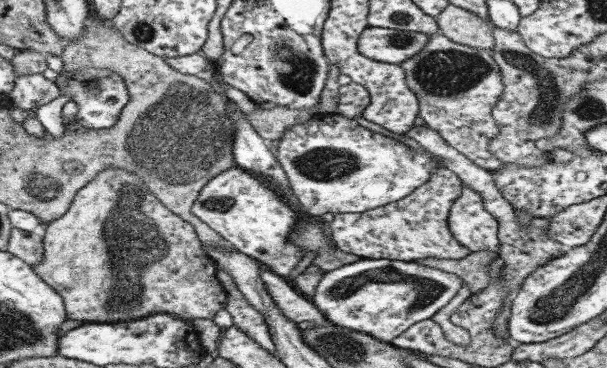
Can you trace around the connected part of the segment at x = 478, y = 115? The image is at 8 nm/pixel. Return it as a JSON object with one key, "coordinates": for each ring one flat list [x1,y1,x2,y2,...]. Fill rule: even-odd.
{"coordinates":[[436,33,431,34,420,53,399,64,404,68,408,87,418,98,419,115,424,119,425,125,437,131,454,149,485,170,495,170,504,165,489,150,489,141,499,132,498,124,492,117,492,110,504,89,500,68,491,53,492,50,474,49,473,46,454,43,445,35]]}

